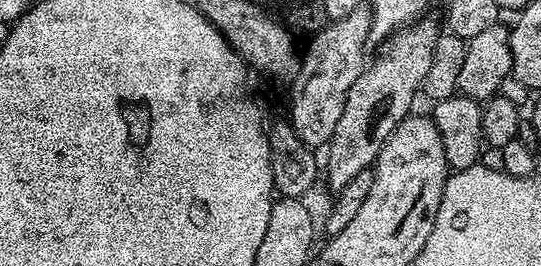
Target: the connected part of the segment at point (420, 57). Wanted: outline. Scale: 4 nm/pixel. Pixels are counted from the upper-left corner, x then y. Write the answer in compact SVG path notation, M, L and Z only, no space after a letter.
M419 18L399 32L387 36L380 48L382 53L375 58L374 65L372 60L360 78L352 82L348 102L344 102L344 114L340 114L336 134L332 134L328 145L330 153L326 160L324 156L324 180L331 184L332 189L348 186L356 174L371 171L392 130L396 130L405 116L411 115L414 95L419 95L424 74L428 74L428 66L432 66L432 50L440 35L440 29L428 19Z

